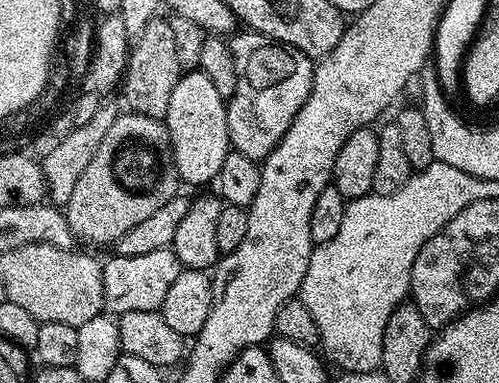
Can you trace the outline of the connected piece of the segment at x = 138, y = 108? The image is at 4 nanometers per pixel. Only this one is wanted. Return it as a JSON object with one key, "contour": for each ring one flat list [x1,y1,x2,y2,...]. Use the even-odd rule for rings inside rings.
{"contour":[[163,16,152,18,150,24,146,24,146,28,142,28,142,32,135,35,134,41,131,43,128,51,128,67,124,70,122,79,122,91,124,90,124,98,128,101,127,109,133,114,141,114,161,120,168,115,170,96,174,93,174,84,178,84,182,73,174,48,173,31,168,21,169,19]]}

